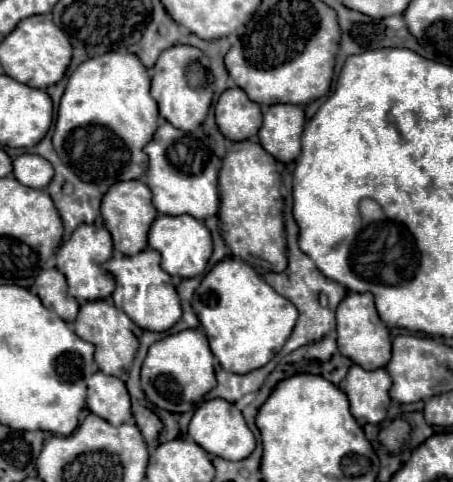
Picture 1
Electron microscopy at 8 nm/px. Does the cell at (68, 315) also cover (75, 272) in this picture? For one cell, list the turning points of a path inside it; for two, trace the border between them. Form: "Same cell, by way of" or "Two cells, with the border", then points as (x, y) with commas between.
Two cells, with the border (54, 266), (65, 275), (70, 294), (75, 296), (75, 299), (78, 299), (78, 302), (81, 303)

